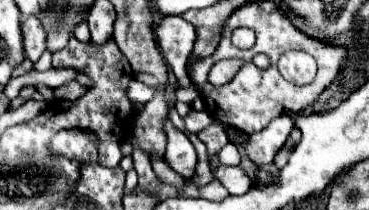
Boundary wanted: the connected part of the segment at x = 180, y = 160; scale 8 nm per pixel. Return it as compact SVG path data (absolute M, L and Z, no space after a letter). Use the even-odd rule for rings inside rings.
M167 118L165 120L165 136L167 136L167 146L165 146L165 160L167 164L187 180L193 178L195 166L197 166L197 152L191 140L187 138L185 132L177 130L173 122Z

